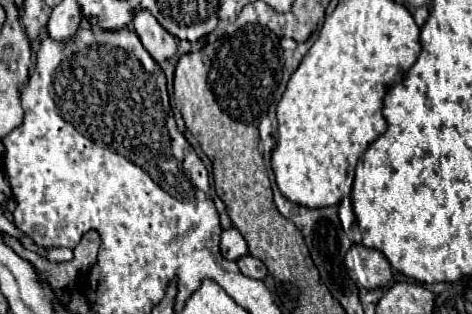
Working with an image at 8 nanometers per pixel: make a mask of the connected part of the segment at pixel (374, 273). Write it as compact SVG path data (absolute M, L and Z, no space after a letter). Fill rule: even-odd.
M354 244L349 249L344 264L348 275L358 288L384 288L392 280L392 268L384 254L362 244Z

